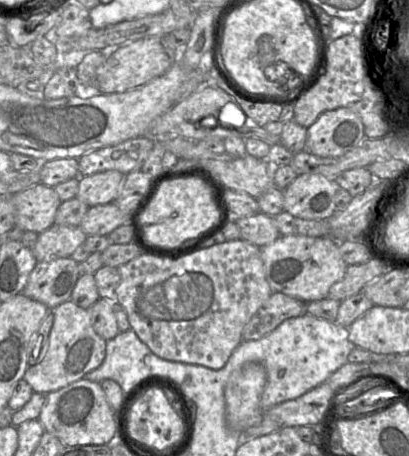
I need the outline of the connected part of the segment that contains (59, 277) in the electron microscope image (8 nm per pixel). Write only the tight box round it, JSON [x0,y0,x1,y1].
[22,257,80,310]

